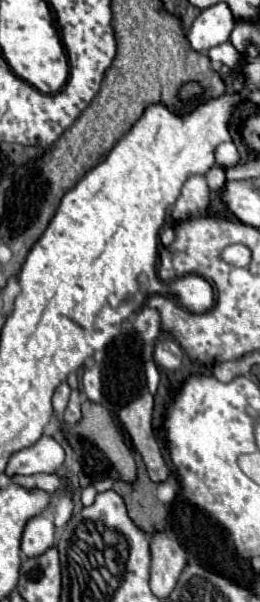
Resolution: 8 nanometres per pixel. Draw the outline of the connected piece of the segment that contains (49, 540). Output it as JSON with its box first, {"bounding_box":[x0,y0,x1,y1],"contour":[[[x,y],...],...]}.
{"bounding_box":[21,516,57,558],"contour":[[[35,516],[35,520],[27,522],[23,532],[21,550],[27,558],[35,558],[45,554],[49,548],[55,546],[57,528],[53,524],[53,516]]]}

